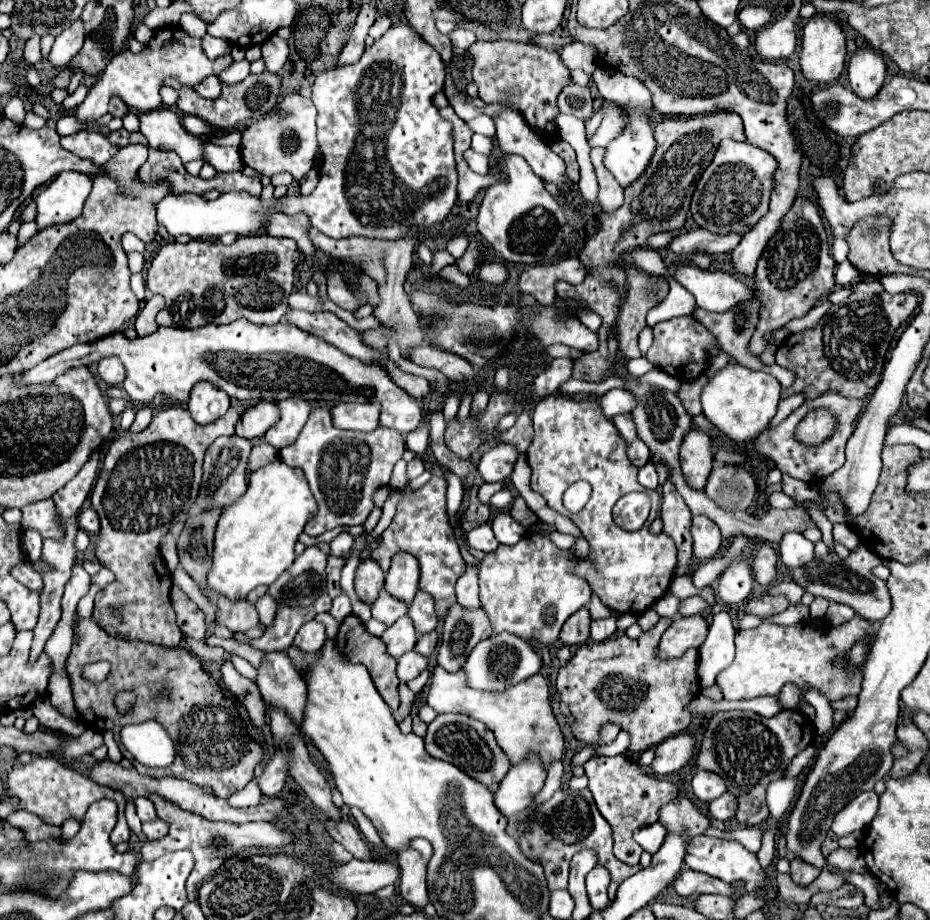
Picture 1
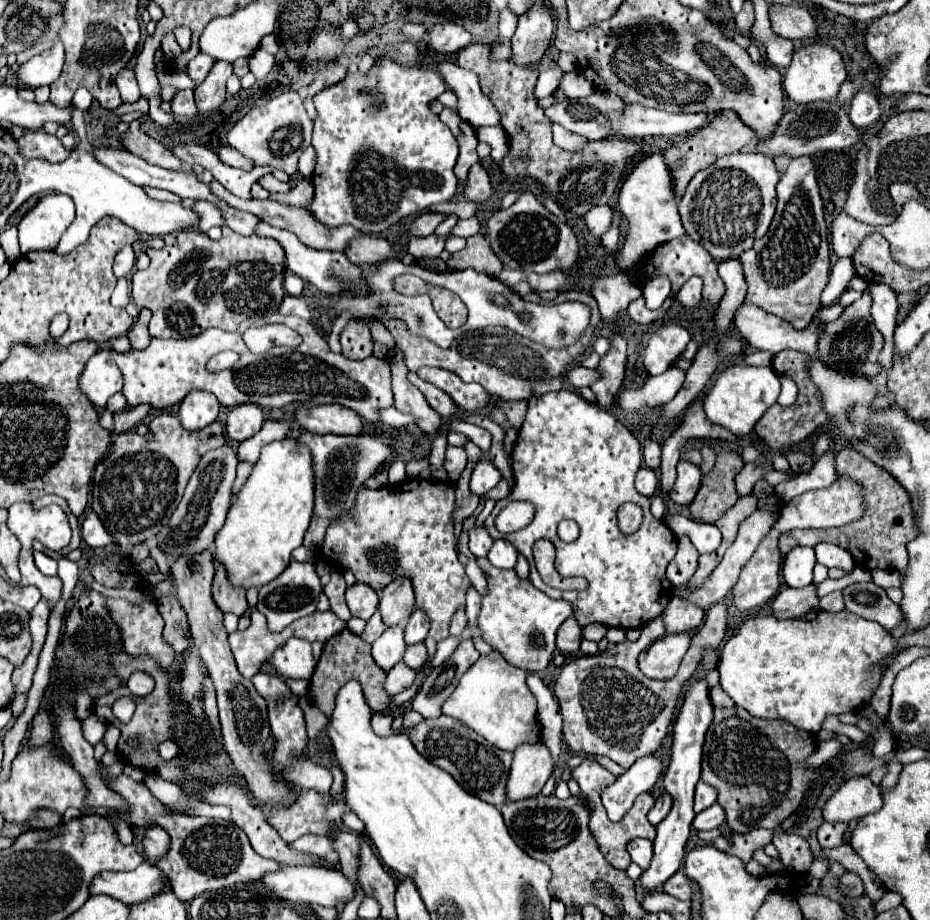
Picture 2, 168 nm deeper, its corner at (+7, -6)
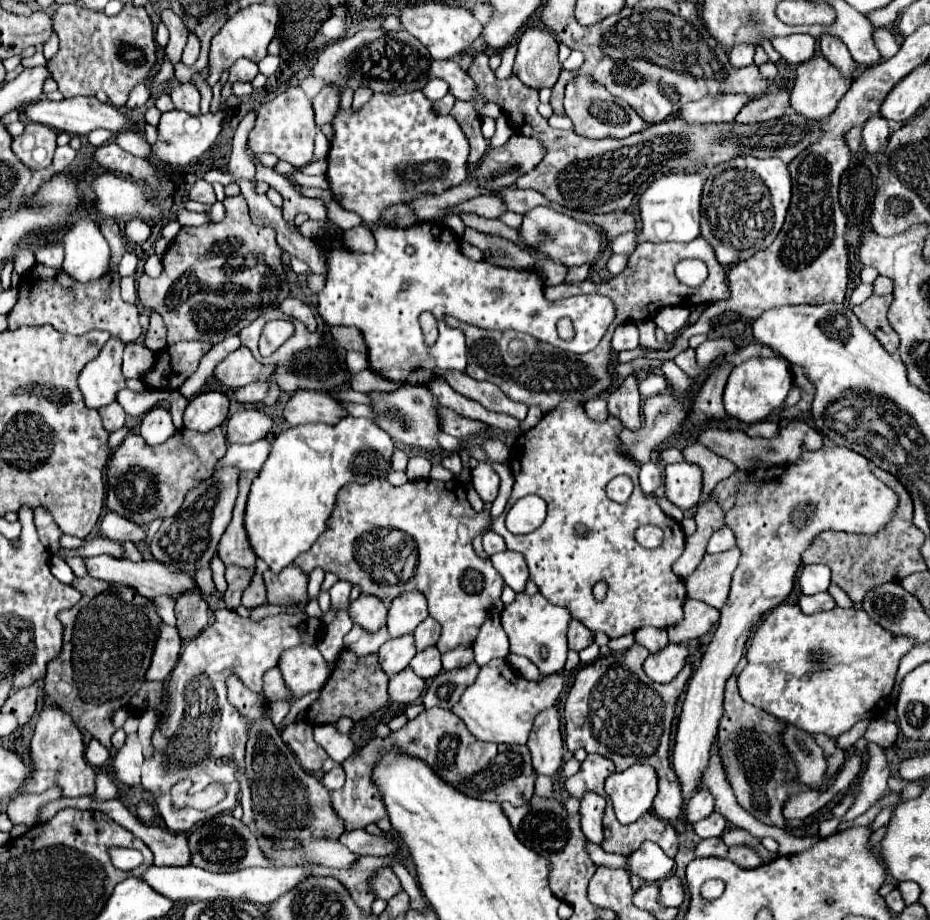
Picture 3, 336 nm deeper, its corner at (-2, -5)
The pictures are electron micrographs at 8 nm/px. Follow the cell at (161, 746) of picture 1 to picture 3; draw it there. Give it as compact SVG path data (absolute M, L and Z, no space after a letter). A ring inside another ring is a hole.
M216 609L216 621L198 637L184 643L176 669L170 673L166 713L162 717L158 733L152 735L154 755L144 763L142 769L142 787L154 795L158 811L170 831L184 833L198 821L206 821L222 811L230 811L236 807L236 795L240 791L234 777L236 765L224 765L222 759L228 757L244 767L248 725L234 707L228 707L224 691L226 677L236 673L248 689L262 693L262 675L268 669L276 667L278 655L284 649L302 643L314 645L322 629L322 621L318 617L308 617L304 611L296 615L278 613L262 619L260 623L252 623L240 617L236 611ZM182 779L192 781L188 795L206 789L210 783L222 783L226 789L226 797L208 811L196 811L192 807L174 809L170 801L170 789Z

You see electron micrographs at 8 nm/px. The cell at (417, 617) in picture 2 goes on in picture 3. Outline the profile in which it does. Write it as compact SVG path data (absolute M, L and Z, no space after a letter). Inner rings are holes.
M426 617L426 619L416 627L416 631L414 631L416 649L422 651L422 649L426 649L426 647L430 647L430 645L436 645L438 637L440 637L440 625L438 625L438 621L434 621L432 617Z

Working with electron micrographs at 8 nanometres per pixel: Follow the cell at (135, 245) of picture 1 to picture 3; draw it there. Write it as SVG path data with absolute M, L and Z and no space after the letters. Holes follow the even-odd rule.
M126 253L124 257L122 257L122 261L120 261L120 273L126 277L126 275L134 275L134 271L136 271L136 265L138 265L138 257L134 255L134 253Z

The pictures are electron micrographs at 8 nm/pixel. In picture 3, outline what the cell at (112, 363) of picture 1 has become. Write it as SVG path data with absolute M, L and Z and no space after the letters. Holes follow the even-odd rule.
M110 339L96 359L88 361L78 377L78 387L84 395L88 407L100 409L116 401L120 389L126 387L126 377L122 373L122 351L124 343Z

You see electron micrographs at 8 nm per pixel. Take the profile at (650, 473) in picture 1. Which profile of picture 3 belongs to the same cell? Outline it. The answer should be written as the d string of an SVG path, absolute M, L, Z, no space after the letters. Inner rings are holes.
M646 463L640 469L640 487L644 493L654 493L662 485L662 471L656 463Z

